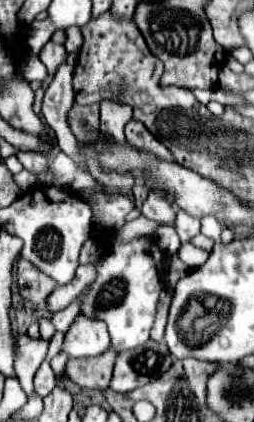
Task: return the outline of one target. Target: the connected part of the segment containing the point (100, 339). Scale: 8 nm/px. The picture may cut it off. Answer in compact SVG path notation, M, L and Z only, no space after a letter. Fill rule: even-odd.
M77 316L69 332L65 334L63 346L65 346L63 350L73 358L91 358L107 352L111 340L107 334L107 326L103 326L103 322Z

